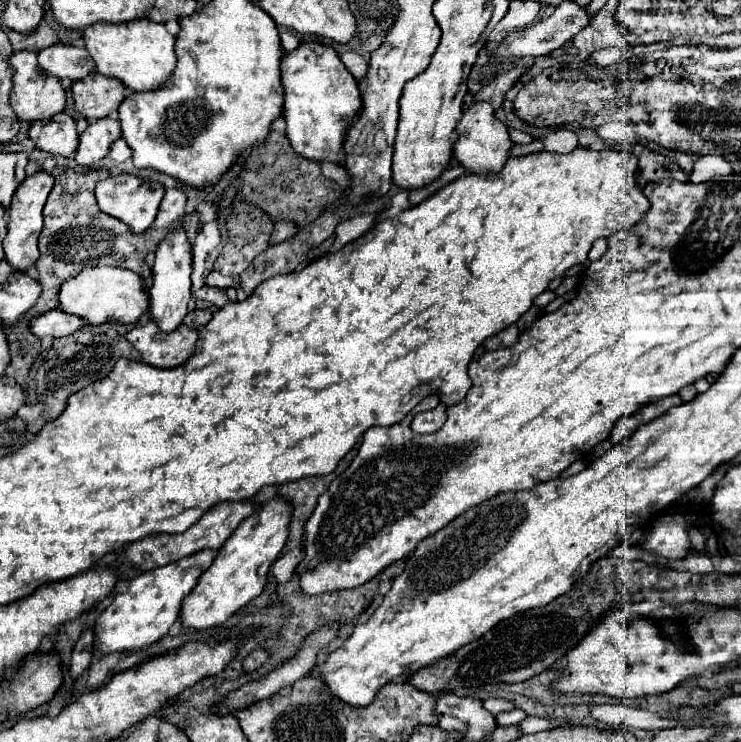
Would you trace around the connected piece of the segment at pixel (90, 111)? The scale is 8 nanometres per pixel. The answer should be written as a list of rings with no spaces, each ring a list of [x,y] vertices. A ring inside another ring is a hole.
[[[97,71],[79,79],[71,87],[75,109],[89,121],[107,117],[117,111],[125,99],[125,85]]]

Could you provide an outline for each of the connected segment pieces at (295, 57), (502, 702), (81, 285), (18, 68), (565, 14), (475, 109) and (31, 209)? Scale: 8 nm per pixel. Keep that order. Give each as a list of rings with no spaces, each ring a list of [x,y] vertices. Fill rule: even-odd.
[[[303,41],[295,51],[285,51],[281,57],[281,85],[283,85],[283,117],[287,123],[285,135],[291,141],[291,147],[299,155],[313,161],[329,159],[335,163],[343,163],[345,133],[351,125],[351,119],[361,109],[361,95],[355,77],[347,71],[335,49],[329,45],[321,45],[317,41]]]
[[[491,697],[491,699],[483,701],[483,705],[485,705],[485,709],[489,709],[493,715],[499,715],[499,713],[503,713],[503,711],[511,711],[511,709],[515,709],[513,701],[509,701],[509,699],[501,699],[501,697]]]
[[[89,267],[59,287],[59,309],[81,317],[91,327],[103,325],[105,321],[133,325],[149,309],[149,295],[143,287],[143,279],[133,271],[119,267]]]
[[[15,51],[9,57],[9,67],[13,69],[13,87],[11,87],[11,107],[17,113],[21,121],[33,123],[33,121],[47,121],[55,113],[61,113],[65,109],[65,89],[61,87],[59,79],[45,73],[37,65],[37,53],[33,51]]]
[[[561,3],[559,7],[555,7],[555,13],[547,19],[541,19],[539,23],[525,27],[521,31],[515,31],[511,35],[507,35],[503,39],[501,45],[495,47],[495,57],[541,57],[547,55],[559,47],[563,47],[567,43],[567,39],[573,39],[585,25],[589,25],[591,15],[587,15],[585,7],[579,7],[577,3]]]
[[[475,103],[473,107],[469,107],[457,125],[457,133],[459,139],[455,143],[455,159],[465,169],[465,173],[489,175],[489,173],[499,173],[503,169],[503,165],[509,159],[513,141],[507,133],[507,127],[495,117],[493,107],[489,103]]]
[[[39,171],[31,177],[25,177],[25,181],[17,187],[17,193],[13,195],[13,205],[9,207],[9,223],[7,223],[7,237],[3,241],[3,249],[5,249],[5,259],[17,271],[25,271],[39,257],[37,239],[43,229],[43,207],[45,207],[47,195],[53,189],[53,181],[55,179],[51,173]]]

